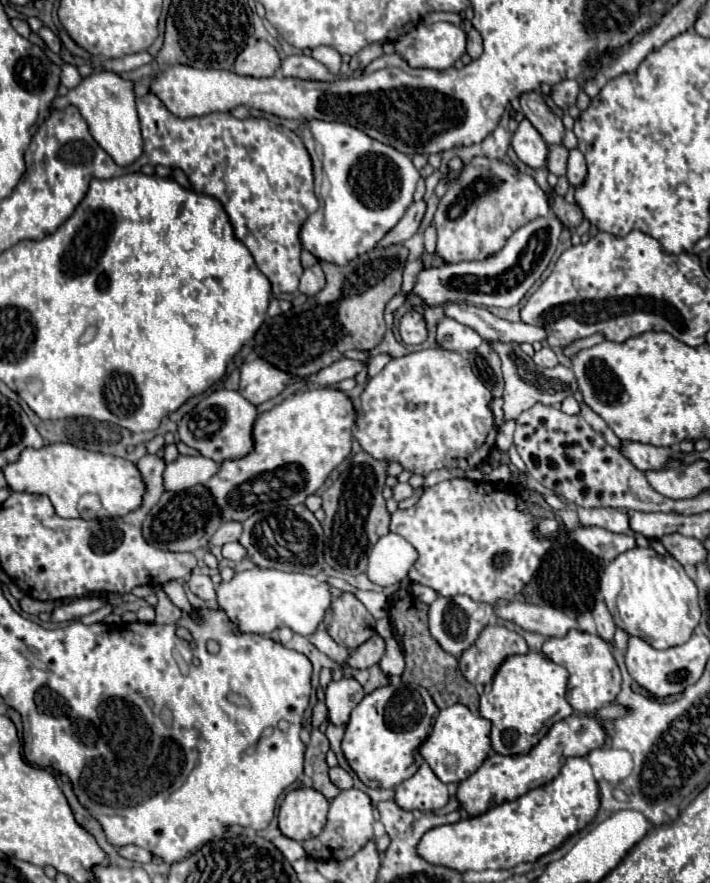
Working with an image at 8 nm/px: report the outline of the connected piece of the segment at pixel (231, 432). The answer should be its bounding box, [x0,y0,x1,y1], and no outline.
[179,389,257,463]

